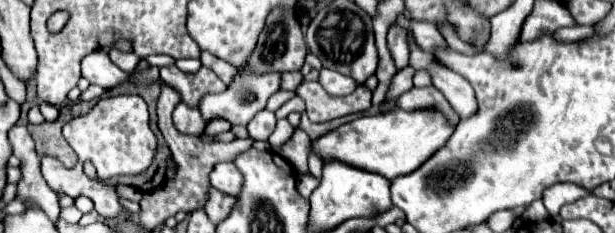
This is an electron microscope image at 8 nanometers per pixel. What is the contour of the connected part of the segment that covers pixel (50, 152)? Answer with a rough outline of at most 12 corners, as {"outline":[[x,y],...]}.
{"outline":[[63,106],[59,120],[27,126],[39,156],[55,156],[67,168],[78,157],[61,136],[73,118]]}

